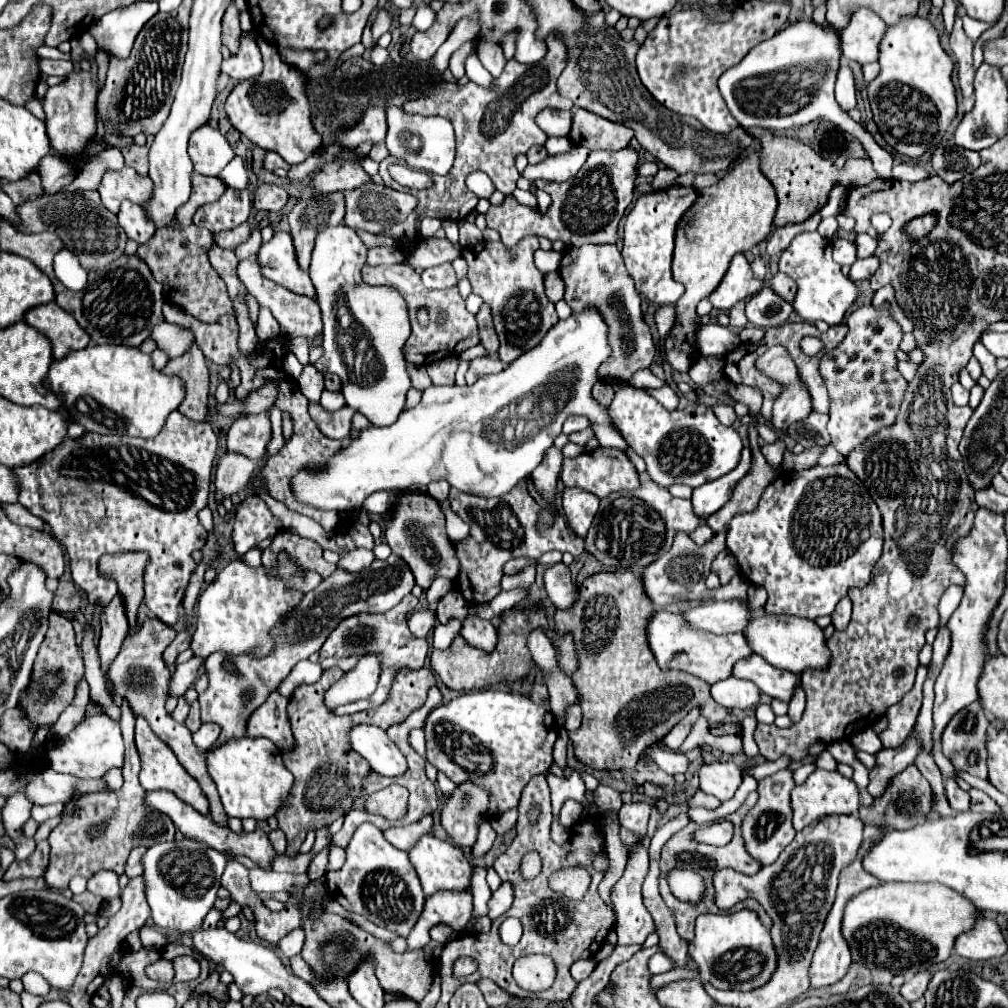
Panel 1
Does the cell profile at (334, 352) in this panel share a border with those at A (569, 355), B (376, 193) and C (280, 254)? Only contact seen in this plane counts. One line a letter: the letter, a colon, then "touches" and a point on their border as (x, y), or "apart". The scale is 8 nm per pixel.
A: touches (389, 424)
B: touches (349, 227)
C: touches (313, 285)

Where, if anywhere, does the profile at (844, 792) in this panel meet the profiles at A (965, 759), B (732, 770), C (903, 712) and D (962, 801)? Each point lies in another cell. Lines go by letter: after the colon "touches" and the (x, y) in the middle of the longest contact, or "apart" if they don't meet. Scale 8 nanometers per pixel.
A: apart
B: apart
C: apart
D: apart

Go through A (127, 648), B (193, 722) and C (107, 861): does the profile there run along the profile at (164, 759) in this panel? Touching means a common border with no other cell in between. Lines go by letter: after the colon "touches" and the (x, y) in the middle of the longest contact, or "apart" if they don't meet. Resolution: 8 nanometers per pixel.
A: touches (178, 761)
B: apart
C: touches (138, 756)

